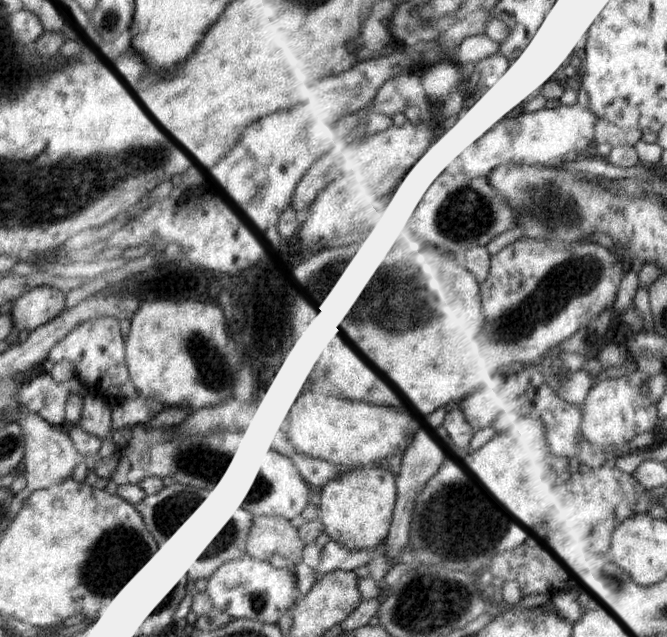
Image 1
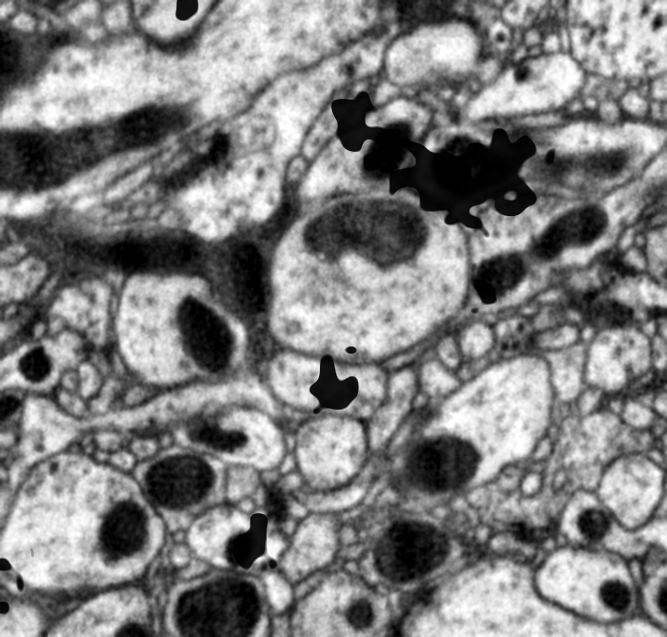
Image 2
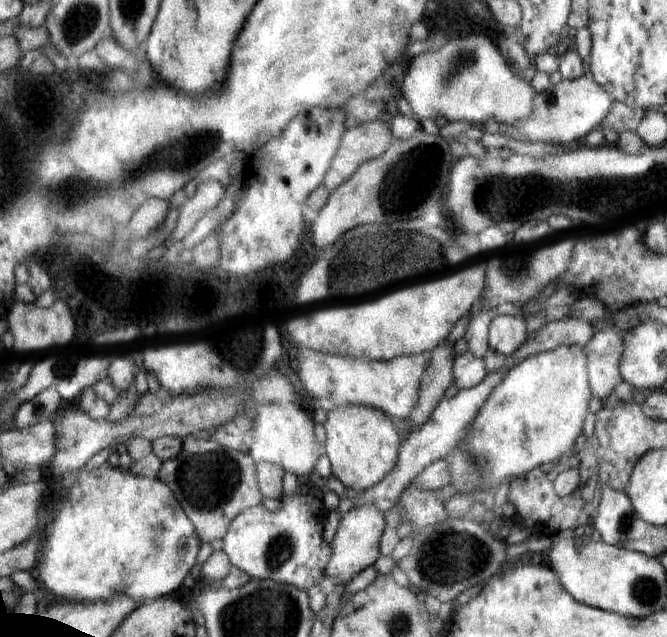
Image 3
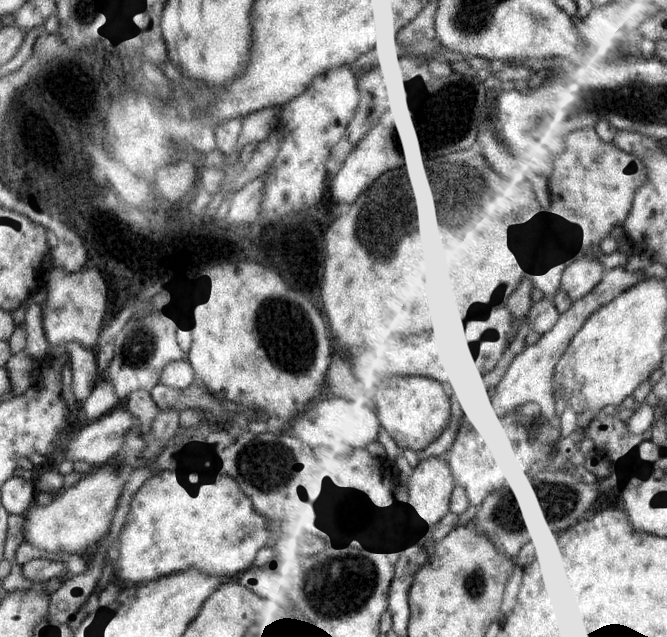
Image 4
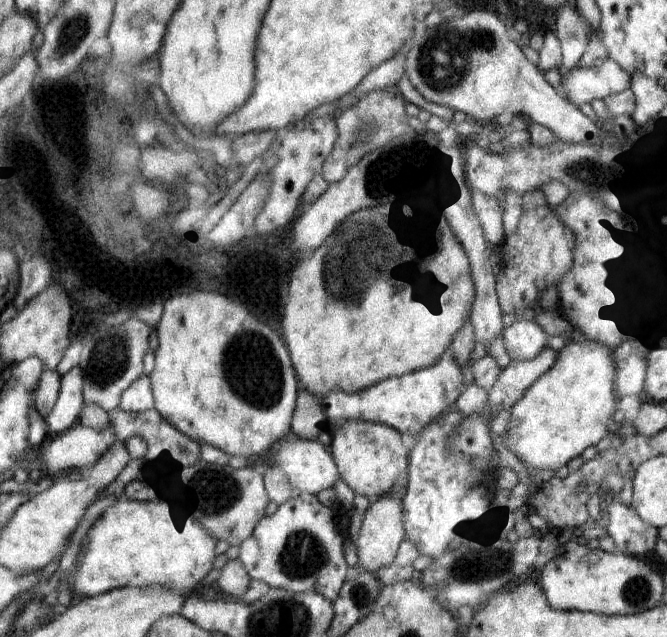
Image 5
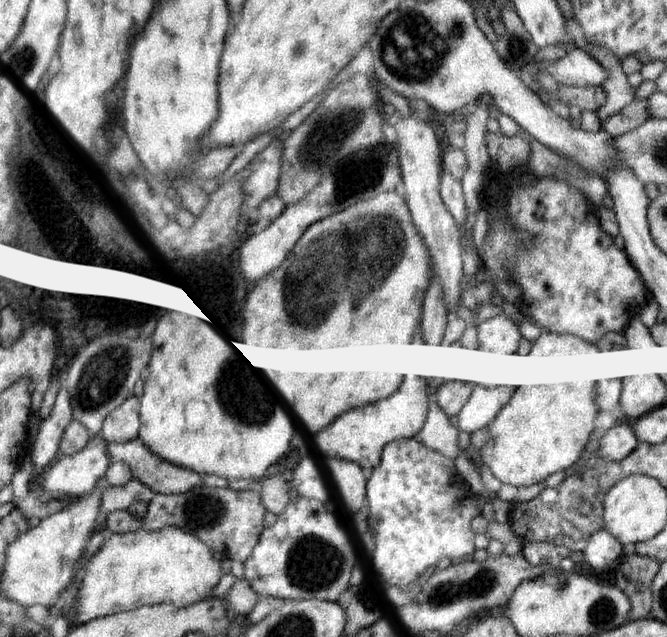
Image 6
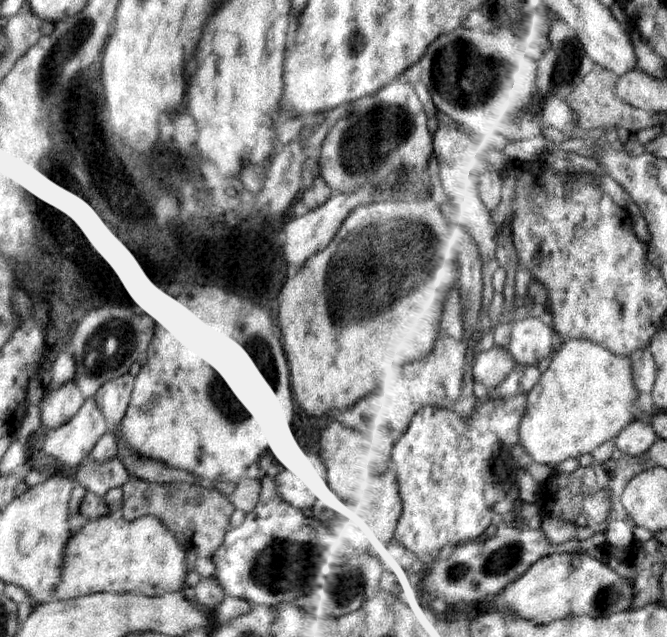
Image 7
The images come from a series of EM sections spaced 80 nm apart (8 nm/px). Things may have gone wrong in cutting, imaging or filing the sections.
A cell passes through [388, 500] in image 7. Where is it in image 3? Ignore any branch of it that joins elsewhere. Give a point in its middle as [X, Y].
[357, 544]

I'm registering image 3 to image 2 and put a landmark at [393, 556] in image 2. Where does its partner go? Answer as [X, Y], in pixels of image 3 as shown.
[426, 562]

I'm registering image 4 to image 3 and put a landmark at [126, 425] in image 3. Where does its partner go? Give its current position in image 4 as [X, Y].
[178, 424]

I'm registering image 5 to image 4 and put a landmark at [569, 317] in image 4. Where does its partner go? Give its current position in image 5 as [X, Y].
[505, 382]

